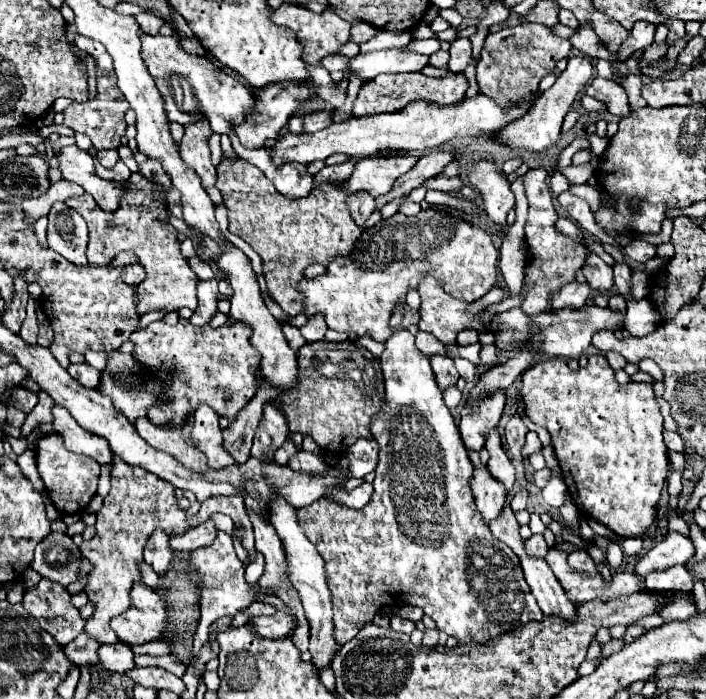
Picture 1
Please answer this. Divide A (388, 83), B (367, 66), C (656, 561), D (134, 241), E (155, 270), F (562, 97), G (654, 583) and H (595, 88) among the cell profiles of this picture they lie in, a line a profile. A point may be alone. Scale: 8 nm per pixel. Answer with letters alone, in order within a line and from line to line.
A
B
C
D E
F
G
H

